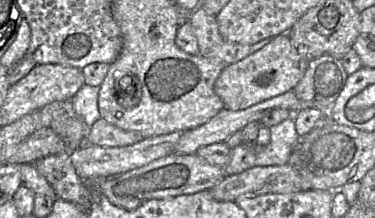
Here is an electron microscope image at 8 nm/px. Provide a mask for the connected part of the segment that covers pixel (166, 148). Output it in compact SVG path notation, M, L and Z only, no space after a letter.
M176 131L169 134L147 137L135 144L122 147L103 147L84 144L72 151L69 158L77 175L82 180L88 178L109 177L142 167L154 160L172 154L182 133L183 132Z

